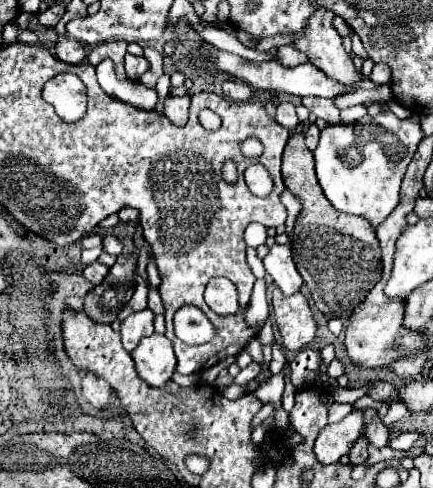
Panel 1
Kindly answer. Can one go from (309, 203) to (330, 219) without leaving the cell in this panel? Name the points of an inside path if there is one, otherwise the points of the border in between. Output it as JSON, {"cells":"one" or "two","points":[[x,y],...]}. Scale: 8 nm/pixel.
{"cells":"one","points":[[311,208]]}

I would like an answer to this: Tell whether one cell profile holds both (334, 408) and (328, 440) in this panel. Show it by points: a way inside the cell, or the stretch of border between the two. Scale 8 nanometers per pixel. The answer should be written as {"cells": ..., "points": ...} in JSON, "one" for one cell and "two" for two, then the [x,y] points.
{"cells":"two","points":[[327,423],[338,423],[339,421],[341,421],[341,419],[344,419],[347,415],[349,415],[349,413],[352,413],[353,411]]}

